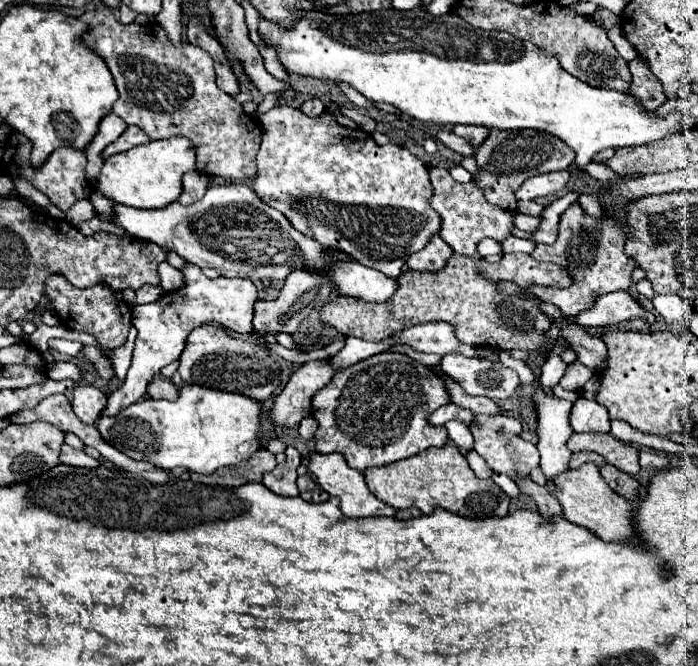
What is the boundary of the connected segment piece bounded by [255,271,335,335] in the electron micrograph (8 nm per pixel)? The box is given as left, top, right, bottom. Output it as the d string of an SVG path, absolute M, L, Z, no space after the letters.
M293 271L279 297L275 301L257 301L255 303L255 321L259 321L259 327L255 331L259 335L277 335L277 333L297 333L301 319L305 319L313 311L313 303L319 301L319 297L329 297L329 293L335 291L335 287L329 283L329 279L315 275L315 273L305 273L305 271Z

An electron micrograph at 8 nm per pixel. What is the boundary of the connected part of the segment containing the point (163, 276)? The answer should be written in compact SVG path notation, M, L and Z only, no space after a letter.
M159 263L159 285L163 287L163 291L175 291L175 289L179 289L181 285L183 285L183 275L181 275L181 271L179 269L175 269L175 267L171 267L169 263Z

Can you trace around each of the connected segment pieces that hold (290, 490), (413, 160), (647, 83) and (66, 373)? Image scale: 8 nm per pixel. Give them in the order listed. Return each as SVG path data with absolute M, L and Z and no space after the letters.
M287 447L285 451L287 461L277 465L271 473L265 473L263 477L263 485L267 489L271 489L277 495L287 495L287 497L295 497L299 495L297 489L297 467L301 465L301 457L299 451L295 447Z
M277 105L271 111L267 111L265 115L261 115L259 123L263 127L263 143L261 143L261 149L257 153L257 177L253 179L253 189L269 207L273 207L279 213L283 213L299 233L319 241L325 247L341 251L341 253L349 255L353 261L357 261L357 263L361 263L365 267L377 269L377 271L381 271L381 273L385 273L389 277L397 277L401 273L401 267L405 265L407 257L411 253L423 249L423 245L427 245L427 241L431 241L431 237L439 233L439 223L441 223L439 221L439 213L435 213L435 209L431 209L431 203L429 203L431 193L433 193L431 181L429 181L429 171L427 171L425 163L419 157L415 157L409 149L393 145L393 143L377 145L375 139L369 133L365 133L361 129L341 127L331 117L331 113L327 113L327 111L323 111L319 117L309 117L301 109L293 109L289 105Z
M635 57L629 63L629 69L631 69L631 75L633 75L629 93L641 103L641 107L645 111L655 111L659 105L663 105L667 101L667 97L663 95L659 79L649 71L649 67L645 65L643 59Z
M55 361L46 367L46 373L53 380L72 379L75 382L83 381L81 369L71 362Z

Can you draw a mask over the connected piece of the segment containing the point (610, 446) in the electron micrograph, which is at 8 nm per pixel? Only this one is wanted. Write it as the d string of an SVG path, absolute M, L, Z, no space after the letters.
M573 433L569 439L569 449L571 449L571 453L595 451L595 453L603 455L619 471L623 471L631 477L635 477L641 471L637 449L615 439L609 433L607 435L603 435L603 433Z

